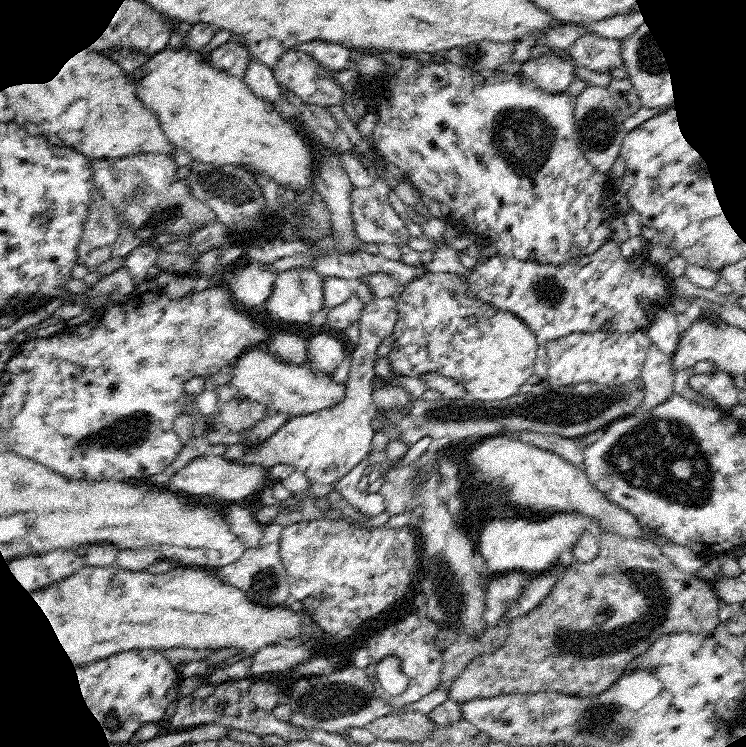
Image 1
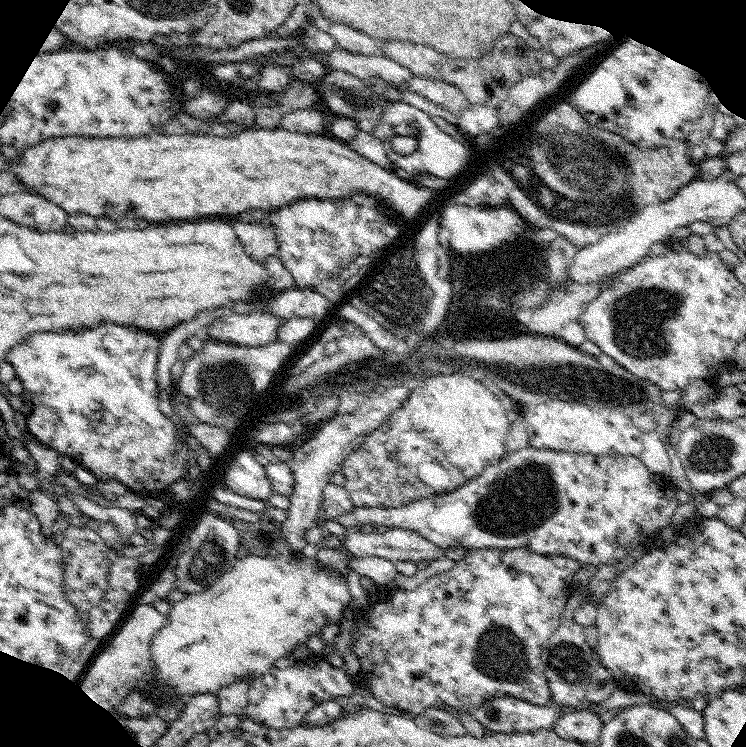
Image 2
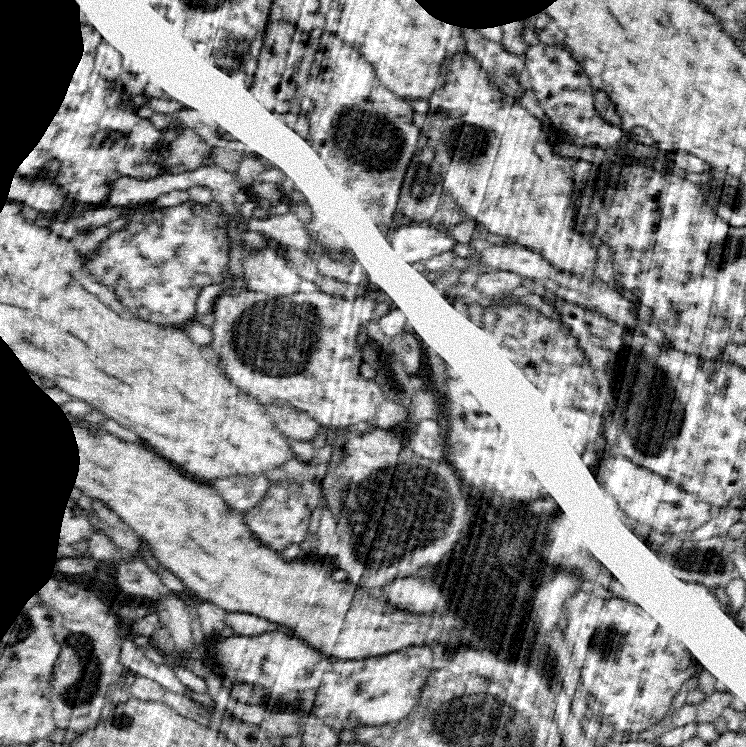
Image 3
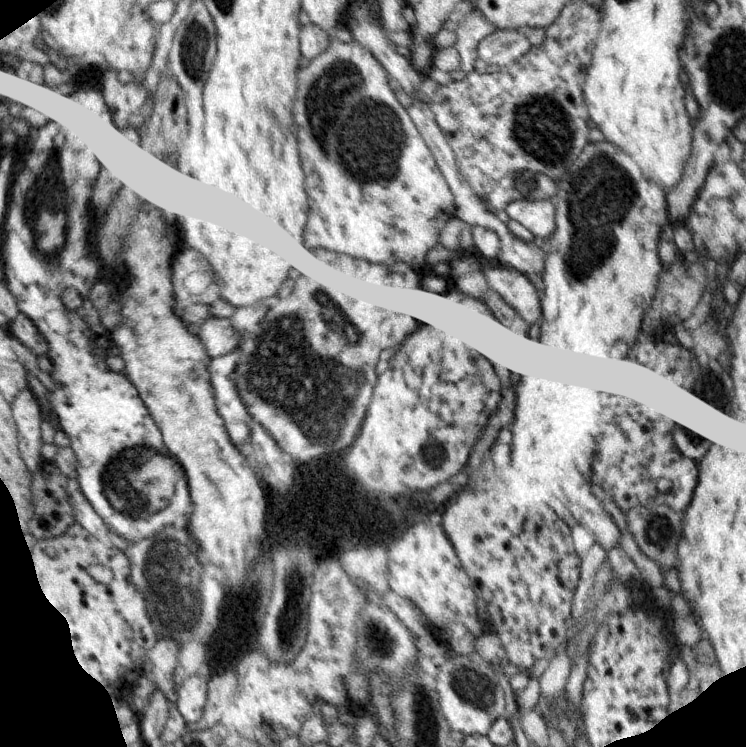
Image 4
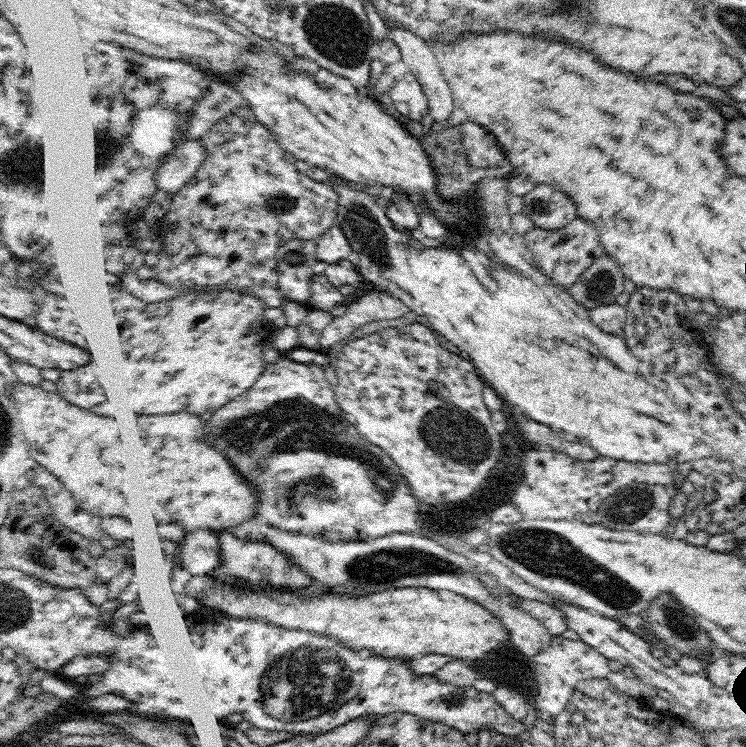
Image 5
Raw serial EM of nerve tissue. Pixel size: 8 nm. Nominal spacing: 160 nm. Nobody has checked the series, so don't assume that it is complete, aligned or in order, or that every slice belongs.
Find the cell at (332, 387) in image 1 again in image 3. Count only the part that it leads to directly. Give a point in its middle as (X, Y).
(264, 272)

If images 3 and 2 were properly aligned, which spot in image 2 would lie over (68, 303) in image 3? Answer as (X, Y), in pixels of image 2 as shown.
(38, 308)

